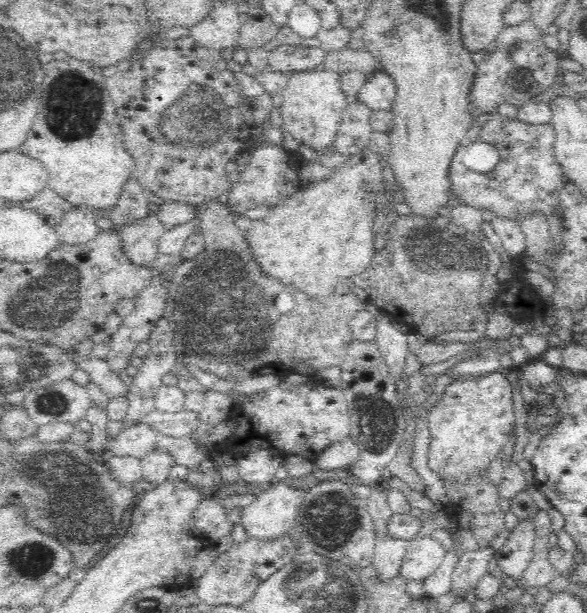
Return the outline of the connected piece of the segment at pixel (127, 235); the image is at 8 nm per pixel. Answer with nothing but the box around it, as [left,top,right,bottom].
[109,213,166,267]

